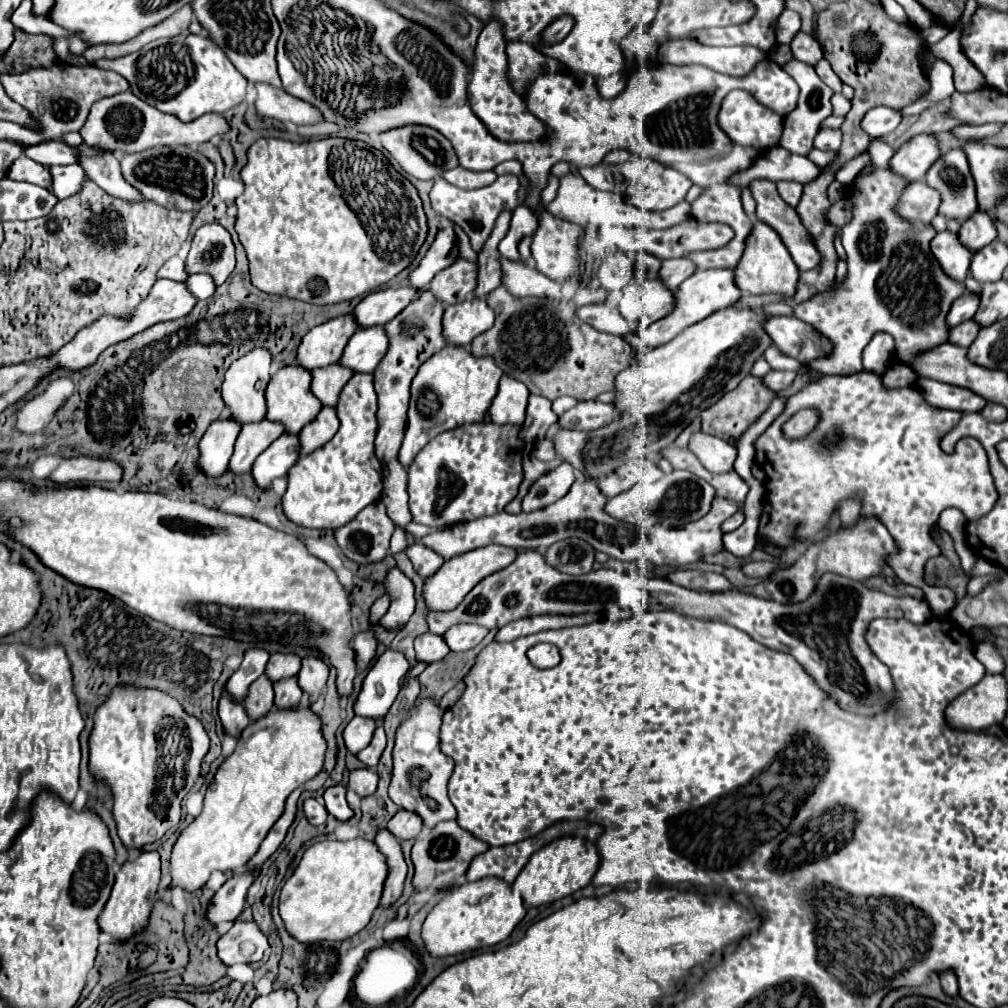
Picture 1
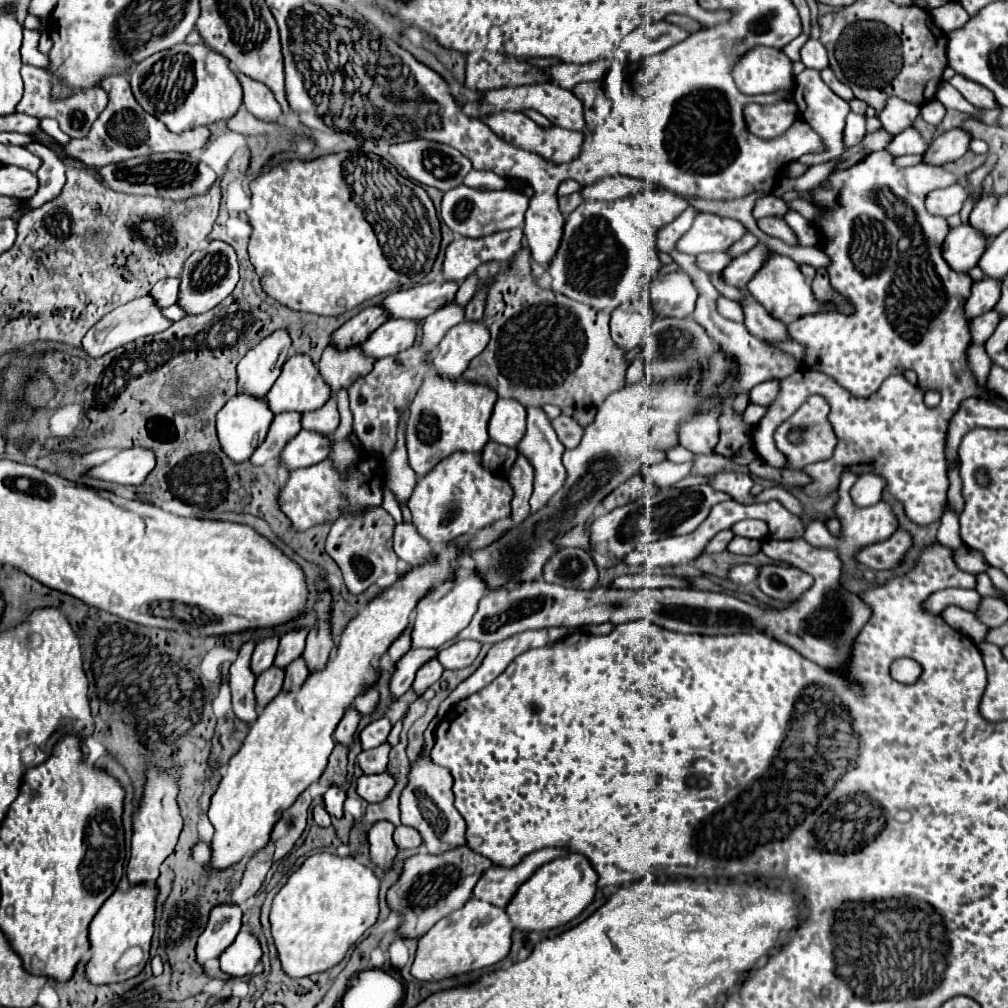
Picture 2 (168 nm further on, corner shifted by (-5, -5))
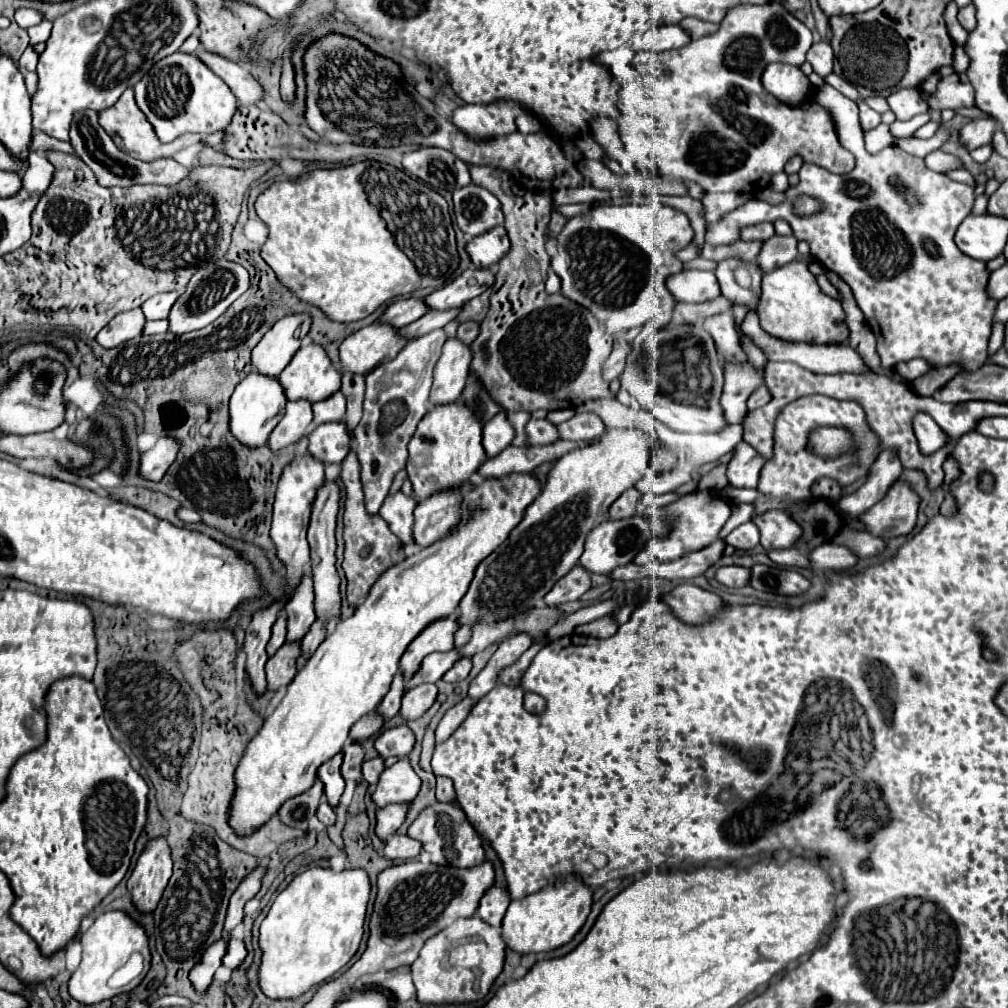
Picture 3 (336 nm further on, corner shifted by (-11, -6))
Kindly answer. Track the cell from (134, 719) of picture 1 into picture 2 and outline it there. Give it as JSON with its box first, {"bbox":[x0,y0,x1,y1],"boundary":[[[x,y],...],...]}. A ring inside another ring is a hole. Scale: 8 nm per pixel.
{"bbox":[128,767,182,885],"boundary":[[[154,767],[148,771],[148,783],[146,791],[142,797],[142,803],[134,815],[134,835],[132,835],[132,857],[128,863],[128,879],[132,885],[140,883],[156,883],[160,875],[160,865],[164,859],[174,851],[174,845],[178,841],[178,835],[182,831],[182,817],[180,809],[176,805],[176,793],[178,793],[178,783],[174,773],[162,773],[156,771]]]}

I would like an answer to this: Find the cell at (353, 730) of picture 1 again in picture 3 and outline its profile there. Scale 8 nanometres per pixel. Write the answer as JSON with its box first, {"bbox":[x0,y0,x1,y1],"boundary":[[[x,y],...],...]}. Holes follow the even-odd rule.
{"bbox":[374,726,414,758],"boundary":[[[396,726],[380,732],[374,740],[374,748],[382,758],[388,756],[406,756],[414,746],[414,734],[408,726]]]}

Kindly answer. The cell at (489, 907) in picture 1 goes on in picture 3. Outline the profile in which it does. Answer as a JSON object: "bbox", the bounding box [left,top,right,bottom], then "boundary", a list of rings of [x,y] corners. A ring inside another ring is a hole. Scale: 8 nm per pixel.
{"bbox":[412,914,506,1004],"boundary":[[[478,914],[464,918],[464,920],[458,918],[456,922],[452,922],[450,926],[446,926],[444,930],[434,934],[432,938],[428,938],[424,948],[420,950],[420,958],[412,964],[412,980],[418,990],[418,1000],[422,1004],[480,1000],[488,994],[492,982],[502,972],[504,960],[506,960],[506,946],[504,946],[504,938],[500,938],[500,928],[488,926],[488,922],[484,922]]]}

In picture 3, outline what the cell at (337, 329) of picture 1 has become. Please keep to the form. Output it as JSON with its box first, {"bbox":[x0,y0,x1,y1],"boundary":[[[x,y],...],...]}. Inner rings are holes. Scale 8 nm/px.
{"bbox":[380,298,428,328],"boundary":[[[414,298],[398,300],[384,310],[380,324],[392,324],[394,328],[402,328],[402,326],[418,320],[426,312],[428,312],[428,308],[424,306],[422,300],[414,300]]]}

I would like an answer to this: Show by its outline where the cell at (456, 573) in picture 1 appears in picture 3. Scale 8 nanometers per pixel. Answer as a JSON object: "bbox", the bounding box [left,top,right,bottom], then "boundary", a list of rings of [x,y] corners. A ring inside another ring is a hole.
{"bbox":[400,612,460,678],"boundary":[[[456,612],[450,618],[440,618],[440,622],[432,622],[432,626],[428,626],[428,630],[424,630],[424,634],[420,634],[420,638],[412,642],[412,646],[408,646],[404,658],[400,660],[400,668],[406,678],[410,678],[418,670],[426,654],[448,652],[454,648],[454,634],[460,628],[458,618],[460,614]]]}

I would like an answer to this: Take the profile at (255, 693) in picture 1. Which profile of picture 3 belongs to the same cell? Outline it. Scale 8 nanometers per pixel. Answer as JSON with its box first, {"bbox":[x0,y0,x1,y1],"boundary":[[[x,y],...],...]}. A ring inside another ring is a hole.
{"bbox":[266,644,300,692],"boundary":[[[284,644],[266,664],[268,676],[268,690],[276,692],[282,686],[288,686],[298,672],[298,658],[300,658],[300,644]]]}

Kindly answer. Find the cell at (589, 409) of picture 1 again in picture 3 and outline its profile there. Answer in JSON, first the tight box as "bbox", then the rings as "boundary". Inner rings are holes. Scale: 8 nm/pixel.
{"bbox":[526,420,560,446],"boundary":[[[530,420],[526,426],[526,432],[528,432],[528,440],[532,442],[532,446],[552,444],[560,440],[560,432],[550,420]]]}

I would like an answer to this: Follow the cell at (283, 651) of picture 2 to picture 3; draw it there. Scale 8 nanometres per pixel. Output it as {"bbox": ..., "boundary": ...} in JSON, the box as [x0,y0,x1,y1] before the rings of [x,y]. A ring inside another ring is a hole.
{"bbox":[286,572,316,642],"boundary":[[[306,572],[296,594],[286,604],[288,614],[288,636],[286,642],[300,642],[304,634],[308,634],[312,622],[316,620],[314,614],[314,590],[312,590],[312,574]]]}

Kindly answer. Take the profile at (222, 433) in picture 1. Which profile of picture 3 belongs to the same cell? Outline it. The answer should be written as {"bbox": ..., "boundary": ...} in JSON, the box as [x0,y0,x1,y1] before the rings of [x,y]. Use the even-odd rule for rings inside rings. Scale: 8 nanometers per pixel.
{"bbox":[230,374,286,448],"boundary":[[[248,374],[234,390],[230,398],[230,432],[236,440],[240,440],[248,448],[260,448],[268,442],[270,432],[276,428],[280,418],[284,416],[286,398],[278,378],[268,378],[262,374]]]}

